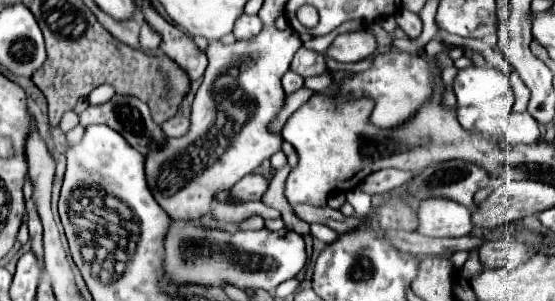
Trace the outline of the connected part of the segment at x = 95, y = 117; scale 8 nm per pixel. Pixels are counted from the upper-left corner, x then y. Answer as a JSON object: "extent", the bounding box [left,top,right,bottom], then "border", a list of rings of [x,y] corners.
{"extent":[79,95,167,157],"border":[[[113,95],[107,103],[89,105],[87,111],[83,111],[79,115],[79,119],[81,119],[81,125],[85,125],[85,127],[91,125],[91,123],[109,125],[111,129],[115,129],[117,133],[121,133],[129,141],[129,145],[135,147],[143,157],[147,157],[151,151],[157,151],[167,141],[167,135],[163,133],[161,125],[157,125],[151,119],[149,107],[141,99],[135,99],[133,95]]]}

